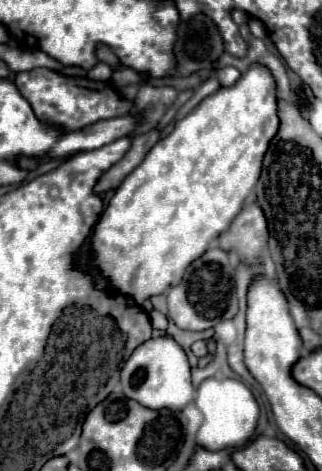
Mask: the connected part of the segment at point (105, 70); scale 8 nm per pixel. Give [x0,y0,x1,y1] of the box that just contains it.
[88,62,112,82]

